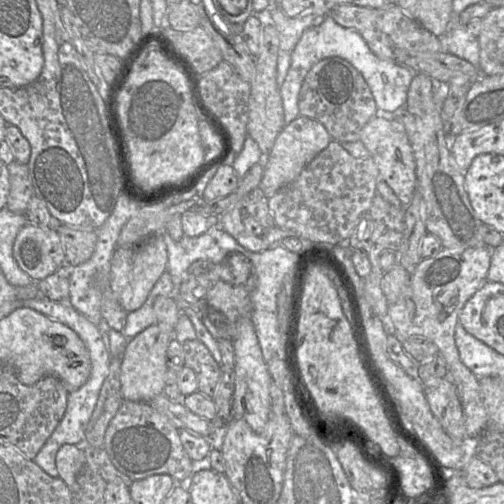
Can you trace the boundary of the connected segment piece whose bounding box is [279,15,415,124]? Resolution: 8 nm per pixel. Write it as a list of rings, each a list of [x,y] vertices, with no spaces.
[[[328,15],[321,24],[306,29],[291,52],[290,68],[279,88],[285,124],[290,123],[300,115],[298,108],[299,92],[305,76],[317,62],[329,57],[340,57],[357,69],[367,82],[378,109],[383,111],[381,116],[386,119],[396,118],[397,112],[407,103],[408,90],[415,73],[404,65],[381,59],[372,52],[357,31],[340,26]]]

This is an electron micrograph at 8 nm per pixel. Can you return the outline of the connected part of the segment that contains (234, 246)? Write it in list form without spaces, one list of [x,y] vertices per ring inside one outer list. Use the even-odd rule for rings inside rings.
[[[219,226],[213,227],[207,232],[205,232],[202,235],[199,236],[184,236],[180,240],[174,240],[170,237],[170,235],[166,232],[162,233],[163,240],[166,244],[167,248],[167,254],[168,254],[168,263],[167,263],[167,272],[171,275],[173,278],[174,284],[179,285],[181,281],[184,281],[186,279],[186,274],[188,271],[189,266],[197,261],[197,260],[207,260],[214,263],[221,263],[225,260],[225,258],[231,253],[231,252],[248,252],[252,253],[245,248],[243,248],[230,234],[225,232],[222,228]]]

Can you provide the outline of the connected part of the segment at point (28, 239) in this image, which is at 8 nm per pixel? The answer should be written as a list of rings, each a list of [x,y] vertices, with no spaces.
[[[26,224],[18,232],[13,256],[33,281],[43,280],[66,264],[57,230]]]

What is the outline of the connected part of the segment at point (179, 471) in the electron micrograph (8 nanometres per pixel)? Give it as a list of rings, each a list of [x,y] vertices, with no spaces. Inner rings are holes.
[[[124,400],[106,430],[104,447],[117,470],[134,481],[166,474],[179,484],[191,477],[193,462],[182,446],[179,433],[150,403]]]

